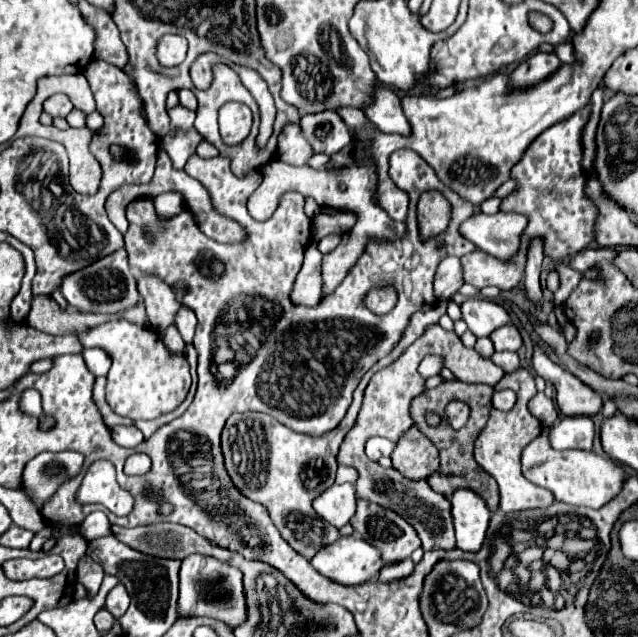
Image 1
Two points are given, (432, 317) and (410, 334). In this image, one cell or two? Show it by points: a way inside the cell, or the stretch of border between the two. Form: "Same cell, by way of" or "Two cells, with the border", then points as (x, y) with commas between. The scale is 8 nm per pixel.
Same cell, by way of (430, 317)

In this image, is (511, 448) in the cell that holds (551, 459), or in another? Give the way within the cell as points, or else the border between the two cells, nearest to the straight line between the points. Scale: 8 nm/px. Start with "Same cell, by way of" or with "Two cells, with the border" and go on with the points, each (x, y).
Two cells, with the border (544, 429), (523, 450), (521, 458), (522, 471), (523, 476), (529, 482), (550, 490), (556, 501)

